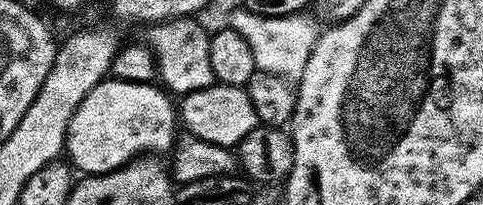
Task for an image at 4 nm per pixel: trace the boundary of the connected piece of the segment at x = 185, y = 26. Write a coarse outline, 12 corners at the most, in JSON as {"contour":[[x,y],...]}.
{"contour":[[196,17],[147,28],[159,82],[176,97],[216,83]]}

